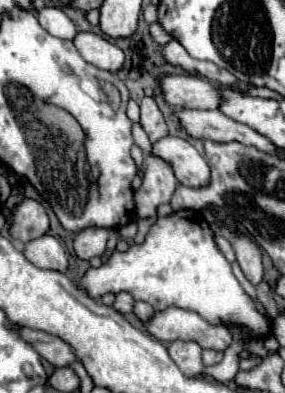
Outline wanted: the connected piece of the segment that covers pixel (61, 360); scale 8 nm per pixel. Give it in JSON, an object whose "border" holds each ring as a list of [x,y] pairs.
{"border":[[[17,327],[23,335],[25,341],[31,341],[31,345],[35,345],[35,349],[39,349],[39,355],[45,357],[49,363],[55,363],[55,367],[65,367],[73,361],[77,361],[77,355],[73,351],[73,347],[69,343],[65,343],[63,339],[49,335],[45,331],[35,331],[29,327]]]}

